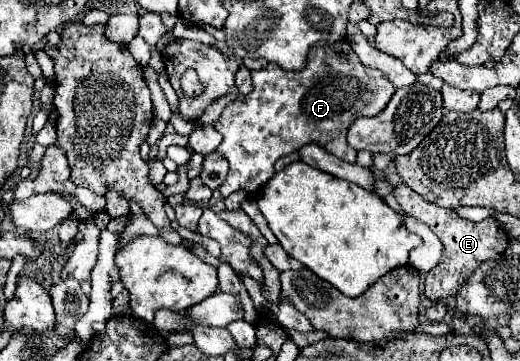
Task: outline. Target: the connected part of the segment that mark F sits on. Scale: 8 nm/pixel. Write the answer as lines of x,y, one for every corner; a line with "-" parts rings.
349,42
311,48
307,66
301,72
269,64
265,70
253,70
251,76
253,92
245,100
227,104
213,124
223,134
219,152
229,162
229,176
219,186
223,198
237,190
245,190
249,198
255,198
255,192
273,178
275,162
307,144
319,144
329,154
355,162
357,150
345,140
349,126
361,116
379,114
395,92
383,72
367,68
357,60

